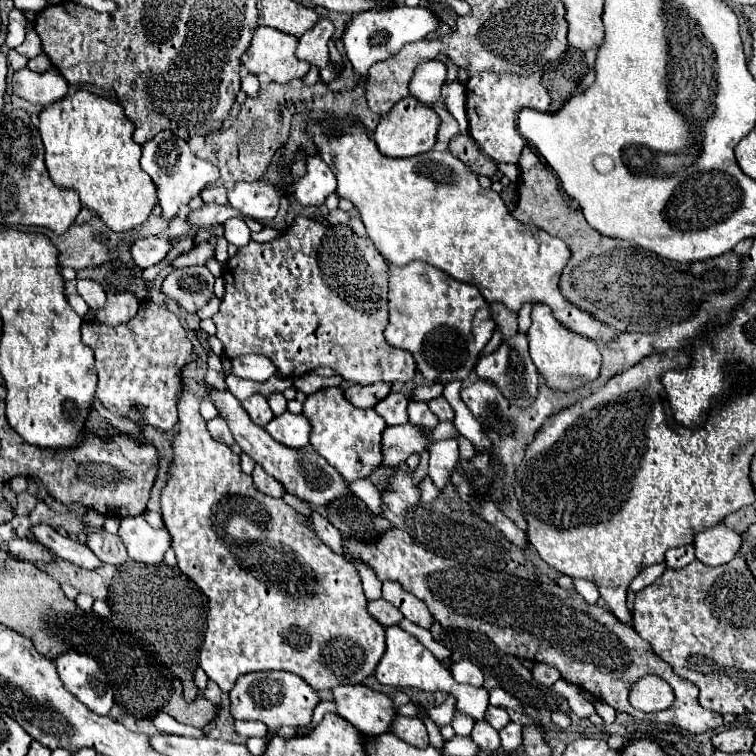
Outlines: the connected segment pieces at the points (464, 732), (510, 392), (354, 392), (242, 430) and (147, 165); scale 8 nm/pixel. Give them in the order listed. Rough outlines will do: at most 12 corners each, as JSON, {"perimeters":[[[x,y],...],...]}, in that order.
{"perimeters":[[[455,711],[451,727],[457,735],[469,737],[475,719]],[[517,333],[475,365],[521,409],[535,403],[539,375]],[[351,385],[343,393],[359,409],[375,407],[391,385]],[[207,387],[233,437],[313,507],[351,495],[321,455],[283,447],[229,391]],[[165,131],[143,145],[161,217],[175,219],[219,169]]]}

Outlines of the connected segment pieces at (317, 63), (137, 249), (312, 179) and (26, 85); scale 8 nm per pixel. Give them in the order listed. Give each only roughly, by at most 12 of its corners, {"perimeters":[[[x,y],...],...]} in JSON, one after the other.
{"perimeters":[[[321,17],[299,39],[295,55],[323,69],[333,23]],[[159,237],[137,239],[131,259],[147,269],[167,257],[169,241]],[[307,159],[307,175],[295,183],[301,205],[323,205],[337,189],[333,171],[319,159]],[[55,69],[13,73],[19,97],[41,107],[63,99],[67,81]]]}

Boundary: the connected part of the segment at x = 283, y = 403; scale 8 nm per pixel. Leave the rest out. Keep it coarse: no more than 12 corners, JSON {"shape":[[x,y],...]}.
{"shape":[[281,393],[269,395],[267,401],[275,415],[287,409]]}

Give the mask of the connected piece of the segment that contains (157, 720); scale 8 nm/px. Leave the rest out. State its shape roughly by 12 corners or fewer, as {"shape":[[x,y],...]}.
{"shape":[[167,713],[151,723],[163,733],[201,737],[201,729],[181,725]]}

